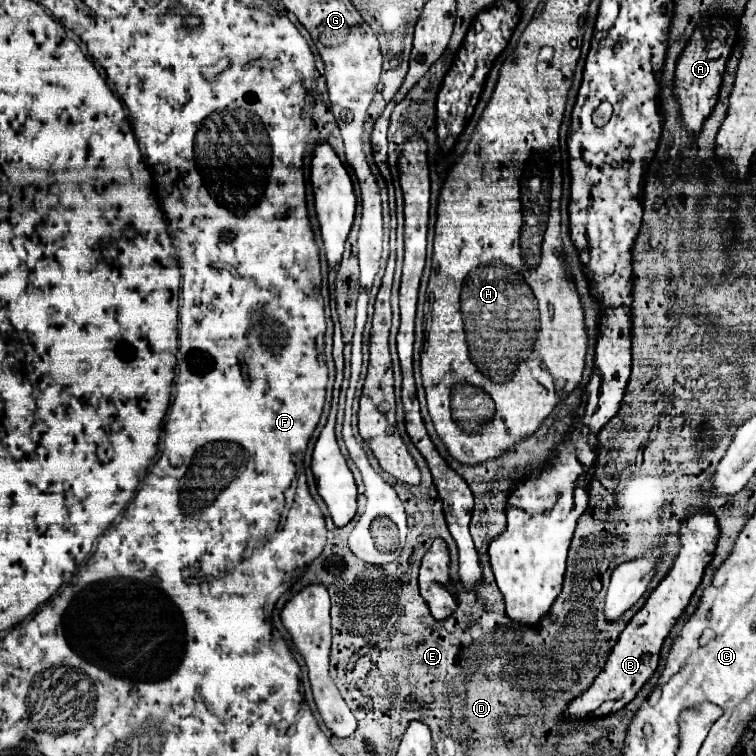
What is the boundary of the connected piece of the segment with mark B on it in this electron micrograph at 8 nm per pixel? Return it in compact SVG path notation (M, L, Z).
M698 512L698 514L692 514L686 520L682 520L680 554L676 556L672 570L668 572L668 576L664 576L664 580L658 584L658 588L650 594L646 606L628 622L628 626L620 634L620 640L614 646L614 650L606 662L606 668L600 672L600 676L594 680L594 684L588 688L588 692L584 692L576 700L572 700L572 704L568 704L566 716L570 720L580 720L580 718L590 716L594 712L594 708L600 708L606 700L614 700L612 712L618 712L638 694L638 690L644 686L644 682L654 674L654 670L658 666L660 648L662 648L664 638L668 636L670 628L676 624L676 620L688 606L692 592L700 584L704 568L714 556L716 540L718 540L718 524L710 512Z

